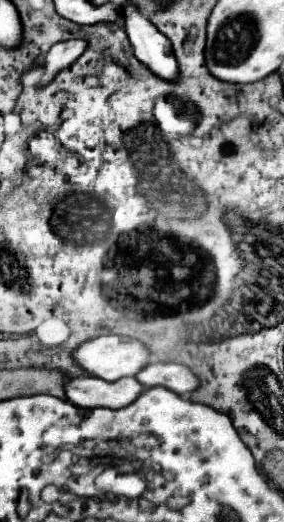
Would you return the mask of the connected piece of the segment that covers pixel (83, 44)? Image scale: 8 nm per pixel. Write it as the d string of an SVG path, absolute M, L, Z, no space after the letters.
M68 39L68 41L60 41L58 45L54 45L46 57L44 57L44 75L40 79L38 85L46 85L52 81L52 77L64 69L64 67L70 67L82 53L84 49L88 47L88 41L84 39Z

